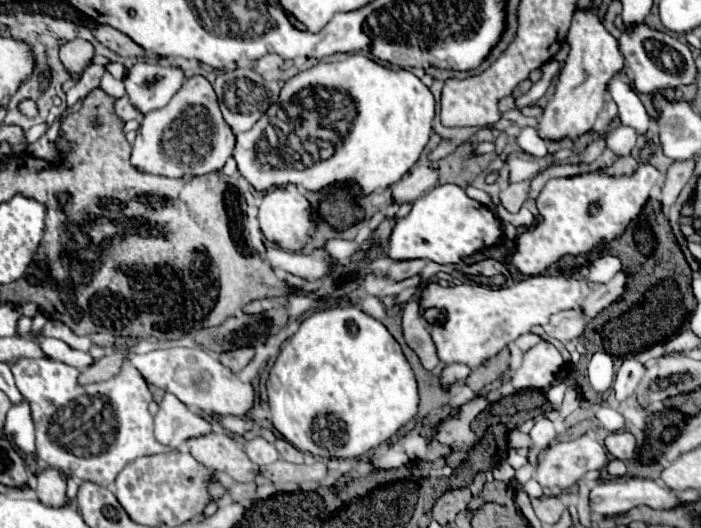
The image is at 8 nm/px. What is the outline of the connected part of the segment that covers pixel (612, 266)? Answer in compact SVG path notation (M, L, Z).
M612 254L600 256L600 258L596 258L592 262L588 280L592 280L592 282L608 282L620 270L622 270L622 260L618 256L612 256Z

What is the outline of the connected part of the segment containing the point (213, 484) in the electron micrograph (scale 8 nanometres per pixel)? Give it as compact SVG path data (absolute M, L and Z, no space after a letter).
M218 476L210 478L210 482L208 482L208 494L210 494L210 500L220 500L222 496L226 496L226 486L220 482Z

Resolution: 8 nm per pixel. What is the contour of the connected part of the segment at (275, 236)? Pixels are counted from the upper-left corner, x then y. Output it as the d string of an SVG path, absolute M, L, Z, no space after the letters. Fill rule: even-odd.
M294 184L278 186L278 188L272 188L264 194L262 204L260 204L260 212L258 212L258 222L260 222L262 234L270 242L276 242L280 248L292 250L292 252L302 250L310 238L310 232L314 230L312 206Z

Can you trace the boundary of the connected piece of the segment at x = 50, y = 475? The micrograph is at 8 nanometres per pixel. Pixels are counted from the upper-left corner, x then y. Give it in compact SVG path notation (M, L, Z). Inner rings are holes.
M46 468L44 472L38 474L38 484L36 484L36 496L42 504L46 506L66 506L66 478L62 472L56 468Z

